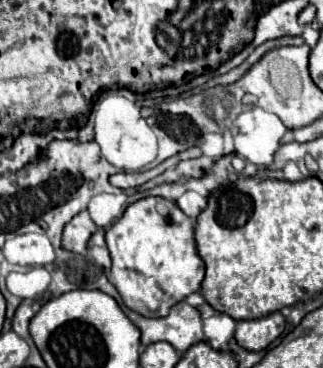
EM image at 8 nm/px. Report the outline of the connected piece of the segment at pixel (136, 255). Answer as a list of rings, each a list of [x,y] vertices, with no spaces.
[[[147,196],[125,208],[123,216],[105,232],[105,242],[113,260],[109,282],[117,288],[127,308],[141,312],[141,316],[153,316],[153,318],[165,316],[173,304],[185,300],[189,294],[201,288],[205,276],[205,264],[197,254],[193,232],[195,232],[193,220],[185,216],[173,200],[161,196]]]

